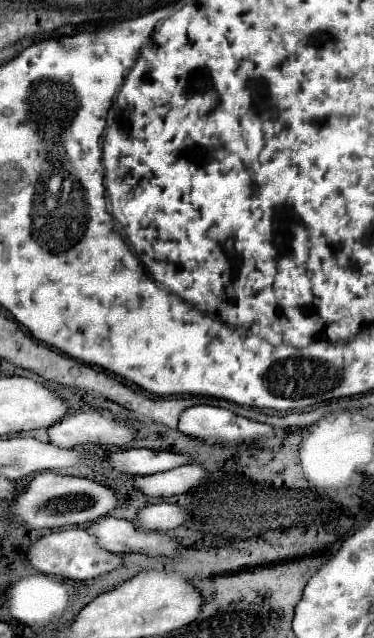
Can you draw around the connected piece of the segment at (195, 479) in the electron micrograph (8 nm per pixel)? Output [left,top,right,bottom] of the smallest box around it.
[134,463,206,497]

